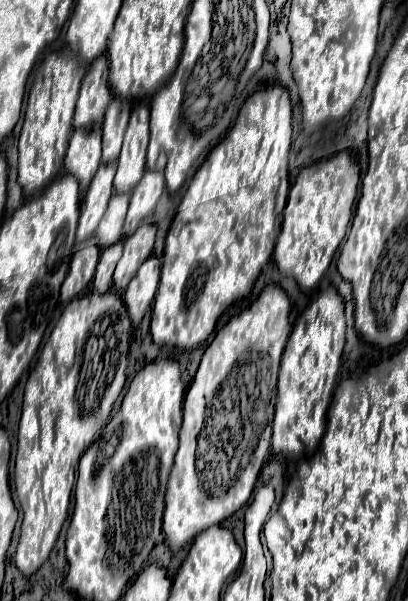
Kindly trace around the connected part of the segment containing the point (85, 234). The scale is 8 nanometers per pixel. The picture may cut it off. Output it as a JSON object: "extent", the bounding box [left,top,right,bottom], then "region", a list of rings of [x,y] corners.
{"extent":[76,163,116,243],"region":[[[108,163],[108,165],[100,165],[98,173],[94,175],[90,189],[80,207],[80,223],[78,223],[76,243],[82,243],[94,235],[94,231],[108,207],[108,201],[112,197],[114,173],[116,173],[116,163]]]}

